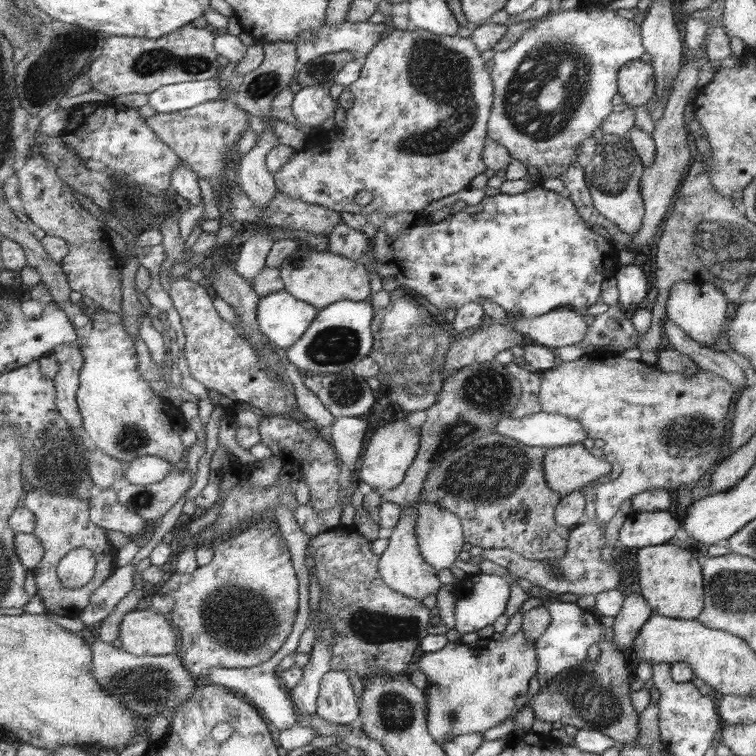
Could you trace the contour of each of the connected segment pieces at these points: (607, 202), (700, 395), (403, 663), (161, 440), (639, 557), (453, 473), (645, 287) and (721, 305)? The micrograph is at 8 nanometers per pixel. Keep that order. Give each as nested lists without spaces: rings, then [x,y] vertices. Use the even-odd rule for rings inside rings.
[[[611,134],[603,136],[598,143],[596,159],[587,167],[586,180],[595,207],[614,228],[619,228],[630,236],[635,236],[643,227],[646,209],[641,195],[641,180],[646,169],[628,136],[622,138]]]
[[[593,351],[585,354],[581,360],[562,363],[554,369],[542,372],[541,406],[543,411],[562,414],[579,420],[589,435],[589,442],[599,438],[605,442],[603,458],[617,462],[622,471],[616,479],[600,481],[595,487],[595,515],[597,522],[611,522],[619,506],[625,500],[647,492],[649,489],[668,489],[699,484],[699,478],[712,476],[712,472],[723,459],[723,438],[727,426],[727,414],[735,398],[735,386],[717,376],[715,372],[703,370],[687,378],[679,372],[665,372],[657,364],[649,365],[641,360],[629,360],[623,356],[606,351]]]
[[[338,526],[331,531],[315,536],[307,544],[307,550],[315,560],[315,574],[319,576],[322,589],[317,608],[318,625],[314,628],[316,637],[321,637],[326,622],[332,622],[332,671],[353,670],[363,681],[370,677],[367,671],[389,672],[389,676],[403,675],[413,663],[417,654],[417,648],[428,635],[428,627],[432,620],[429,608],[411,596],[405,596],[397,590],[393,590],[383,580],[379,570],[381,555],[373,552],[372,541],[367,540],[353,526]]]
[[[99,307],[93,316],[93,330],[85,342],[77,340],[74,344],[81,348],[85,364],[81,368],[80,388],[77,392],[79,409],[84,419],[84,429],[103,452],[113,458],[131,462],[139,456],[159,456],[167,462],[180,463],[185,460],[186,448],[181,432],[188,427],[179,408],[149,387],[149,382],[139,372],[139,358],[129,331],[125,328],[120,313]]]
[[[665,543],[634,551],[640,591],[654,614],[673,619],[696,620],[705,610],[704,569],[689,550]]]
[[[491,433],[461,448],[437,465],[425,481],[421,501],[441,505],[461,517],[466,542],[482,549],[511,548],[529,560],[563,558],[569,548],[569,536],[573,527],[560,525],[556,521],[556,510],[560,506],[561,493],[549,486],[544,471],[544,458],[548,449],[527,446],[514,438]],[[519,508],[526,508],[523,516],[517,516]]]
[[[634,264],[618,265],[616,276],[617,288],[620,292],[619,306],[626,312],[637,309],[636,306],[649,294],[649,276]]]
[[[677,282],[670,290],[670,296],[667,299],[667,318],[673,320],[701,345],[717,348],[717,340],[723,334],[723,324],[727,322],[729,297],[711,282],[703,282],[703,284]]]

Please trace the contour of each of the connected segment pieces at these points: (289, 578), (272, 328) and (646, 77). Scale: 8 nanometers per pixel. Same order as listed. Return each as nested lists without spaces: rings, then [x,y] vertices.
[[[264,515],[263,518],[257,518],[255,522],[251,522],[244,530],[233,532],[233,534],[225,534],[219,540],[213,540],[211,544],[214,548],[214,559],[207,566],[199,566],[195,572],[191,573],[173,573],[165,584],[161,585],[158,594],[169,595],[175,601],[175,610],[173,610],[172,624],[177,628],[179,633],[179,649],[178,655],[182,659],[184,666],[195,676],[195,680],[201,685],[212,684],[209,681],[209,674],[217,668],[239,669],[254,668],[272,660],[288,642],[293,633],[293,624],[297,620],[297,610],[299,610],[299,578],[297,578],[297,570],[293,568],[291,562],[291,554],[289,548],[285,544],[285,538],[279,530],[277,520],[273,515]]]
[[[285,290],[260,298],[258,322],[271,343],[286,350],[303,338],[319,312],[313,304]]]
[[[639,59],[625,64],[618,75],[618,88],[623,101],[629,106],[647,105],[657,90],[653,63]]]

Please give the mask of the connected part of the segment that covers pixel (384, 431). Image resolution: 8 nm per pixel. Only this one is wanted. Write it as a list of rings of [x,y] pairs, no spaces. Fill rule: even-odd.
[[[400,418],[387,423],[371,436],[367,447],[365,447],[361,467],[357,473],[360,482],[365,482],[371,488],[377,488],[380,492],[393,490],[401,482],[404,482],[421,446],[421,434],[417,433],[417,430],[406,421],[405,418]]]

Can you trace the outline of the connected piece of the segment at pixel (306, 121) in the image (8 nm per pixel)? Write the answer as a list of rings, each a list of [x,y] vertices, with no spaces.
[[[328,85],[302,86],[296,93],[293,102],[293,112],[301,125],[320,130],[325,120],[335,114],[337,100],[331,97],[331,88]]]

